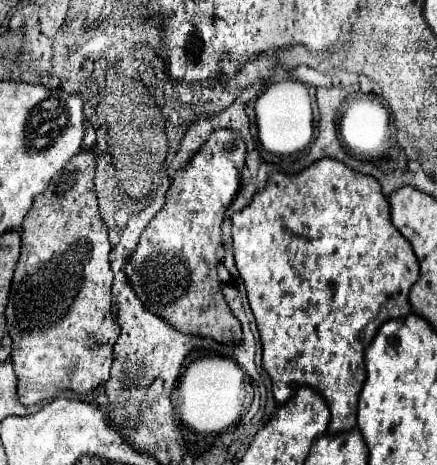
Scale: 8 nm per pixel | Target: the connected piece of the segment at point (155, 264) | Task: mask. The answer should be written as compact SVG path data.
M218 129L210 135L204 147L192 157L188 167L180 169L172 179L172 185L166 195L166 205L156 213L152 223L144 229L140 243L130 257L130 265L134 273L130 275L132 289L136 291L138 299L144 307L158 315L160 319L168 321L176 331L194 335L194 337L208 337L222 345L238 345L242 341L242 327L240 321L232 315L222 295L222 281L216 275L216 249L222 243L222 221L226 209L234 201L234 195L240 187L240 173L244 169L246 159L246 145L240 133L232 129Z

